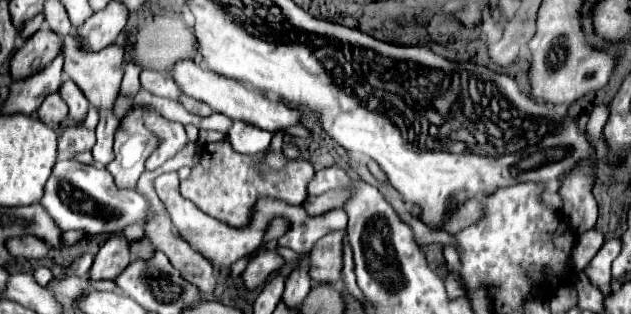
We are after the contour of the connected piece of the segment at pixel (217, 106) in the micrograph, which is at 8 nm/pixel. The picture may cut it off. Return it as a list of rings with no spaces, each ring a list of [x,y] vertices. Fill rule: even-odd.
[[[179,61],[171,69],[169,75],[179,83],[179,87],[183,89],[185,95],[207,103],[215,113],[223,113],[223,115],[227,115],[231,119],[239,119],[239,121],[251,123],[251,125],[255,125],[259,129],[265,129],[265,131],[271,131],[271,133],[279,131],[283,127],[299,123],[299,111],[289,109],[285,103],[269,99],[263,93],[259,93],[259,91],[255,91],[255,89],[251,89],[251,87],[239,83],[239,81],[227,79],[227,77],[217,75],[213,71],[205,71],[199,65],[195,65],[193,61]]]

